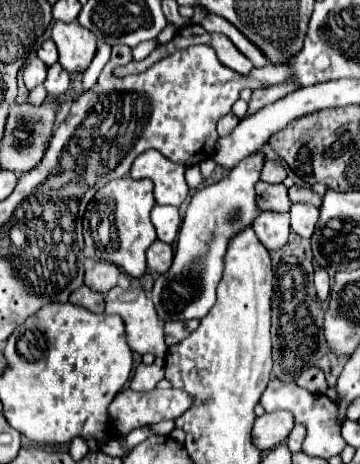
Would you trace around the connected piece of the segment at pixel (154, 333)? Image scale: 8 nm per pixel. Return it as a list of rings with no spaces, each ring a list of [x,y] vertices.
[[[113,287],[105,295],[105,313],[107,315],[119,315],[125,323],[127,331],[127,343],[131,351],[135,353],[153,353],[157,357],[163,357],[167,353],[168,347],[163,341],[163,323],[153,307],[153,301],[147,297],[147,293],[141,287],[131,287],[129,291],[123,291],[121,287]]]

